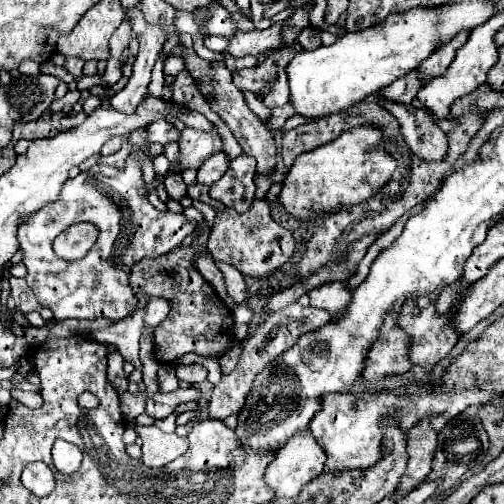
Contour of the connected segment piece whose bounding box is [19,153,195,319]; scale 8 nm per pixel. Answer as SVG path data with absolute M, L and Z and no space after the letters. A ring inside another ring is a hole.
M131 153L125 159L123 169L117 169L111 165L93 165L89 171L81 171L75 179L67 179L63 183L63 189L57 201L47 203L35 215L29 215L19 223L19 249L23 251L23 263L27 267L27 283L35 293L37 301L43 307L49 307L53 311L55 319L69 319L69 317L123 319L127 317L137 305L137 299L133 299L133 291L129 287L131 267L143 257L159 257L163 253L169 253L171 249L179 247L187 235L195 231L195 223L189 221L183 213L173 213L169 209L159 211L157 207L153 207L147 199L147 191L143 189L143 185L145 181L141 171L141 159L135 153ZM81 221L93 223L99 229L99 237L95 245L83 257L83 261L71 263L71 261L59 259L53 251L53 239L73 223L81 223Z

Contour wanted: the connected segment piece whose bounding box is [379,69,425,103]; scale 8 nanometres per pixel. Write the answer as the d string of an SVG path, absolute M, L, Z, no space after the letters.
M415 69L415 71L407 73L407 75L399 77L389 87L383 87L383 91L379 91L379 97L395 99L397 103L411 103L411 99L419 93L423 81L425 81L425 75Z

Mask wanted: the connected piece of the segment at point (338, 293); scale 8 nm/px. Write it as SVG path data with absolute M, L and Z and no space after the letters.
M323 283L321 287L311 289L309 293L311 305L331 311L331 315L339 315L343 307L347 307L347 299L351 299L351 293L345 289L343 283Z

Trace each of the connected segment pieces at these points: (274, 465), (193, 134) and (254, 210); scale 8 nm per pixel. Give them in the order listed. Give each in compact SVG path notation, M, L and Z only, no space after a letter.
M307 431L307 435L293 435L293 439L279 449L277 459L269 463L263 479L265 485L275 491L275 499L293 499L301 493L303 485L307 485L311 479L323 473L323 463L325 463L323 449L315 443L315 439L311 439L311 431Z
M185 127L179 139L179 149L181 149L179 163L171 165L171 169L173 171L181 171L189 167L199 169L207 157L223 149L223 141L217 133L203 133L193 127Z
M255 199L251 209L245 211L245 213L237 213L231 207L225 207L215 215L207 249L213 255L213 259L231 263L243 275L263 277L269 271L281 267L291 257L291 253L295 249L295 241L293 241L293 235L287 229L283 229L281 225L277 225L271 219L267 201Z

